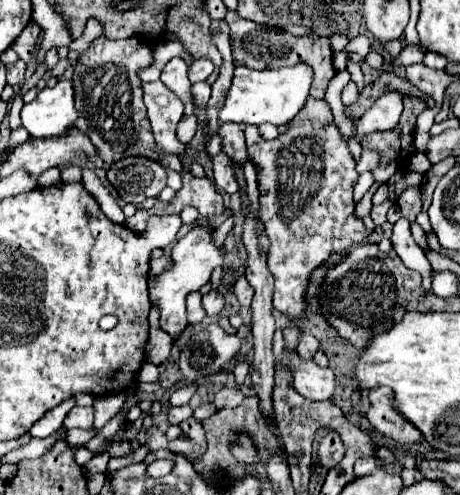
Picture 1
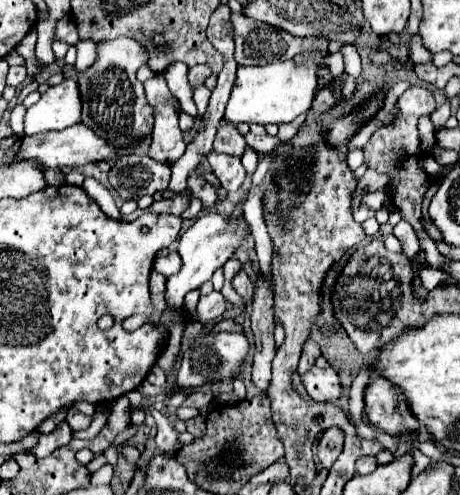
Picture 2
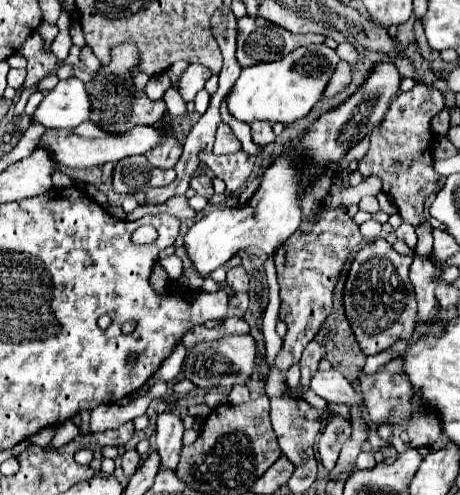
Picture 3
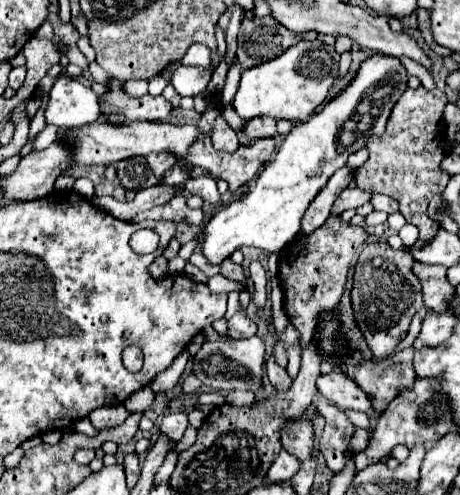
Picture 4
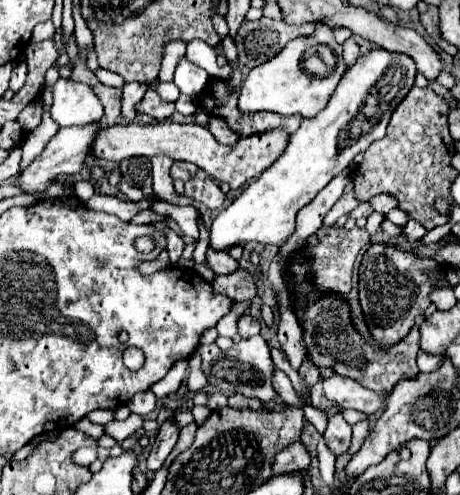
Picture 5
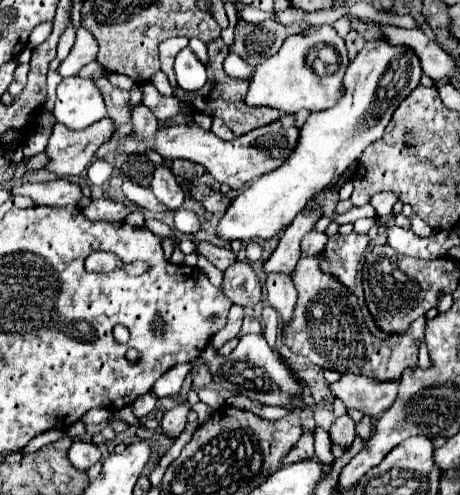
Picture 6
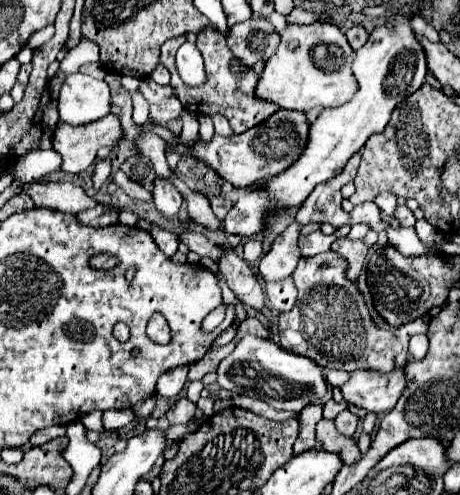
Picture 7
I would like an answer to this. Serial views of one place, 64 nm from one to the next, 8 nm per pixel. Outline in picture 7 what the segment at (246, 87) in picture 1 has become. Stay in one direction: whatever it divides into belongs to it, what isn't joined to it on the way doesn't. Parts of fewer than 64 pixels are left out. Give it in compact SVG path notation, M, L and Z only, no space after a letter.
M274 11L267 19L282 36L276 54L264 70L254 88L254 96L278 104L284 110L306 112L310 108L322 106L342 106L356 92L356 78L352 76L354 52L346 36L330 22L316 22L308 26L288 24L286 17Z

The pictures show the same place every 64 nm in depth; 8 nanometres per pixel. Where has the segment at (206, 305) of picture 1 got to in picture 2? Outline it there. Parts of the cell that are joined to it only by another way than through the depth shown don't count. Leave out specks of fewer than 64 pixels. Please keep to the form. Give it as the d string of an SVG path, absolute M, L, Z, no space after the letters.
M210 292L208 296L200 296L198 322L206 324L210 320L220 320L224 310L226 310L226 300L220 292Z

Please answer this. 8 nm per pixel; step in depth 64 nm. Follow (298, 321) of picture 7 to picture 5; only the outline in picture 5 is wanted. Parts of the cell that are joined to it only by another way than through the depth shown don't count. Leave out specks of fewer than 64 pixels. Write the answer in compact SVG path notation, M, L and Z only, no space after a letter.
M324 294L324 296L318 296L316 300L310 300L304 312L302 330L304 330L306 352L314 364L318 364L320 368L332 368L336 374L354 378L356 382L364 384L374 392L390 394L392 388L402 378L414 378L418 374L418 366L416 366L416 354L420 350L418 328L412 328L410 334L402 342L398 342L394 348L374 350L374 346L370 346L354 330L350 322L350 308L336 294Z

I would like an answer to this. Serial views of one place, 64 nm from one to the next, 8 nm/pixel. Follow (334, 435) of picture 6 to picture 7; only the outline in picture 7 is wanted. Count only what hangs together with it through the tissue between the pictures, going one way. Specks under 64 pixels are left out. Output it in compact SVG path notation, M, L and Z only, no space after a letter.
M344 410L344 412L340 412L338 416L336 416L336 428L338 428L338 432L342 432L342 434L346 434L346 436L354 436L354 432L356 432L356 426L358 426L358 418L350 412L350 410Z

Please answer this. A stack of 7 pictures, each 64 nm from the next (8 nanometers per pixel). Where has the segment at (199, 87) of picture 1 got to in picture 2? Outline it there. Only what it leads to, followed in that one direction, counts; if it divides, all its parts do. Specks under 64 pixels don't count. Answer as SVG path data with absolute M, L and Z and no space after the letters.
M206 86L194 90L194 102L196 102L196 106L198 106L198 116L204 114L206 106L208 106L208 98L210 98L210 90L208 90Z

